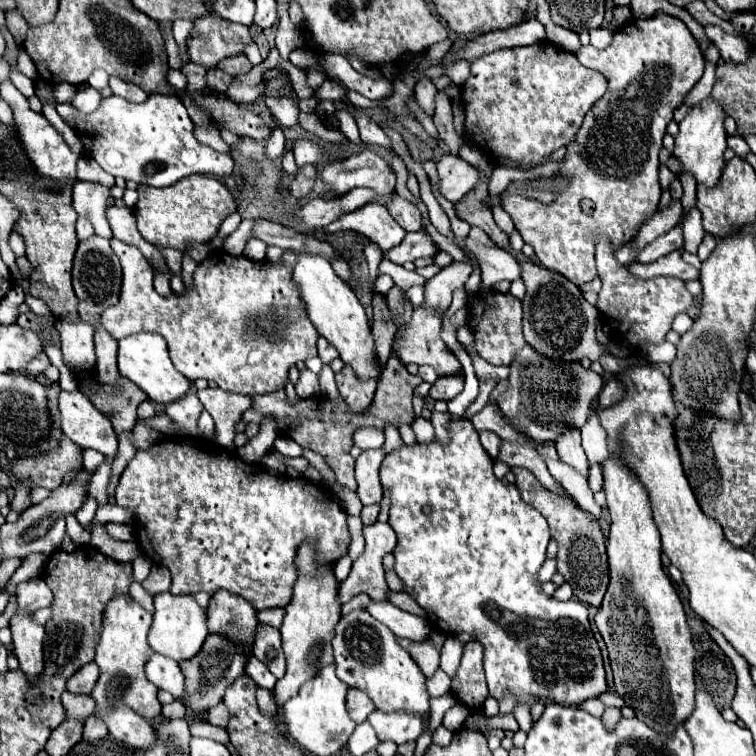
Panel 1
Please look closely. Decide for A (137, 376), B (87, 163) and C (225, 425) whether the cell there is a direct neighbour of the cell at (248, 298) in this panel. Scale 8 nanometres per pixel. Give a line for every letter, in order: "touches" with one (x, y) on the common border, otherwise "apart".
A: touches (167, 350)
B: apart
C: touches (231, 391)

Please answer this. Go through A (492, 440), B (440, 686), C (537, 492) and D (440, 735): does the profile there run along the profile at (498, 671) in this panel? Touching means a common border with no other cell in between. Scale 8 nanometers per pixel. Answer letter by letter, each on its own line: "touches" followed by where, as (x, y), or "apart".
A: touches (483, 447)
B: apart
C: touches (534, 509)
D: apart

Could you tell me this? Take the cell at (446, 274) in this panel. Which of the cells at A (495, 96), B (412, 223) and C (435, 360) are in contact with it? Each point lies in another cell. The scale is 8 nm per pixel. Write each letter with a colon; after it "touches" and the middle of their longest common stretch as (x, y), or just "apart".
A: apart
B: apart
C: touches (432, 308)

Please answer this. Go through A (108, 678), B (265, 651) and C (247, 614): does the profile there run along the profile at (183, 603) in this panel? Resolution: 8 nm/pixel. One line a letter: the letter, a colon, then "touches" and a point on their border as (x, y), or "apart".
A: touches (147, 635)
B: apart
C: touches (206, 621)

